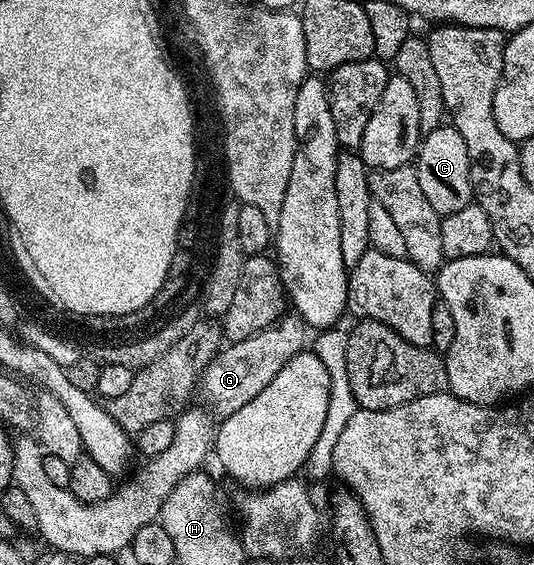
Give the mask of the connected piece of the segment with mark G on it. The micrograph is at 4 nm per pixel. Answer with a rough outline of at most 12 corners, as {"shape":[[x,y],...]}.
{"shape":[[288,313],[228,343],[206,365],[199,398],[220,417],[254,401],[305,350]]}

